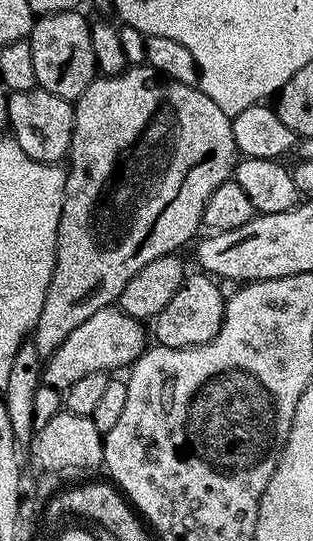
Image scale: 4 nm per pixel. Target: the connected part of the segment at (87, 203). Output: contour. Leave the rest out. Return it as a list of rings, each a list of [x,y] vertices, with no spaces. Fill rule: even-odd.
[[[132,65],[121,71],[119,75],[104,75],[93,79],[86,93],[82,93],[80,98],[75,100],[74,106],[76,120],[72,134],[70,162],[66,167],[68,180],[56,230],[56,264],[54,273],[50,277],[50,289],[46,289],[46,301],[42,305],[42,313],[34,328],[36,352],[42,357],[52,355],[54,349],[58,349],[58,345],[62,345],[62,341],[74,329],[78,329],[78,325],[82,325],[82,321],[94,317],[98,309],[113,306],[119,300],[122,289],[126,289],[126,281],[130,281],[130,277],[134,277],[134,273],[138,273],[142,265],[150,265],[150,261],[158,261],[158,257],[179,252],[181,250],[179,247],[186,246],[188,242],[191,244],[197,238],[196,230],[201,230],[204,222],[204,209],[206,201],[210,199],[210,193],[214,193],[218,185],[229,182],[233,178],[238,162],[232,120],[226,112],[218,109],[218,105],[214,105],[214,101],[210,101],[210,97],[206,97],[206,93],[202,93],[199,86],[168,79],[147,65]]]

